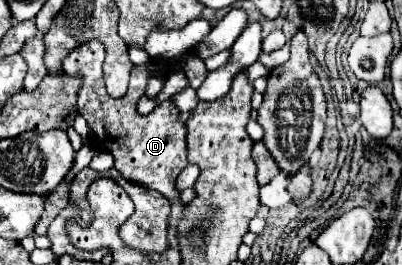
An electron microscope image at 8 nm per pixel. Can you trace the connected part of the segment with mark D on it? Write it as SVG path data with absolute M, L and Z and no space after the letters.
M89 40L81 44L79 48L71 50L69 56L63 60L63 72L69 76L83 76L85 84L79 92L77 110L87 120L91 128L91 146L103 152L109 152L115 160L113 168L123 174L125 180L131 180L133 184L147 186L151 190L165 194L177 194L175 180L179 172L189 164L187 162L187 124L179 120L179 108L169 100L159 104L153 112L147 116L141 116L137 112L137 102L147 90L149 76L157 76L161 80L165 78L165 68L157 66L157 60L151 60L149 66L133 66L131 72L131 84L125 98L111 98L105 92L105 82L101 64L105 59L105 48L97 40Z

